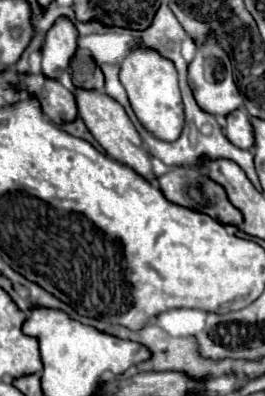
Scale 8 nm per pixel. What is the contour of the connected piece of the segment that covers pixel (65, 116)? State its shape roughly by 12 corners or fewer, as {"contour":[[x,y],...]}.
{"contour":[[26,73],[24,83],[56,125],[78,115],[74,93],[56,79]]}

